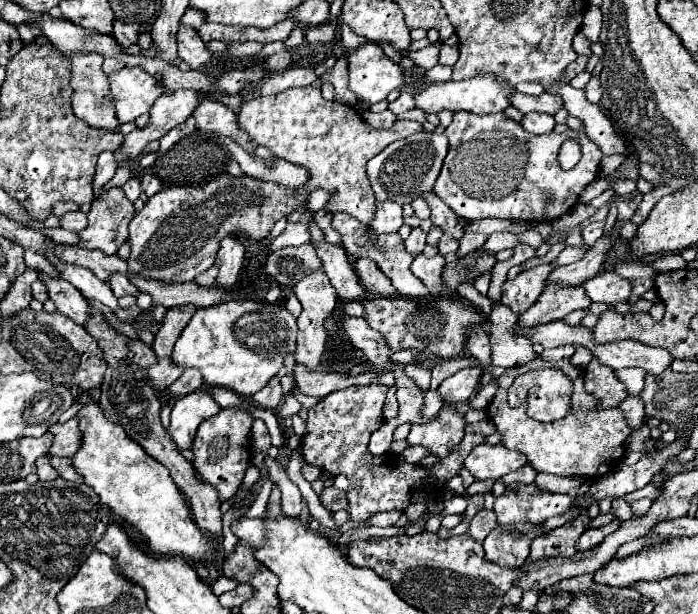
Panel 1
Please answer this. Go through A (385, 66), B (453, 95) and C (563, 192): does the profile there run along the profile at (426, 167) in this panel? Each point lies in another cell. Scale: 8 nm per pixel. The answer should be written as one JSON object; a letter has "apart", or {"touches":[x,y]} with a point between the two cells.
{"A":"apart","B":"apart","C":{"touches":[443,160]}}

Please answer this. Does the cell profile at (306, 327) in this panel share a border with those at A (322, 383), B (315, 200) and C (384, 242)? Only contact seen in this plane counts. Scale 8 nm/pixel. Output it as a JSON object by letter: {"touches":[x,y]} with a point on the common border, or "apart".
{"A":{"touches":[306,368]},"B":"apart","C":"apart"}

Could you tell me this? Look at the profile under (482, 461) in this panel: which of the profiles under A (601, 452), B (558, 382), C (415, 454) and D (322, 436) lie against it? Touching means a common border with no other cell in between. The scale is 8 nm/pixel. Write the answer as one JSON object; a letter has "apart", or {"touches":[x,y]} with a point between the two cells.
{"A":{"touches":[516,451]},"B":"apart","C":"apart","D":{"touches":[469,452]}}

